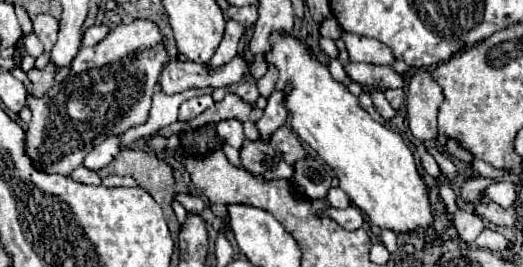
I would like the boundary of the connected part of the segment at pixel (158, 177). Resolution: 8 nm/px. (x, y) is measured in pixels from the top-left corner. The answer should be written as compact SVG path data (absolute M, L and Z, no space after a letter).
M123 148L117 154L117 158L109 166L101 168L97 174L101 178L111 176L111 174L135 178L137 184L143 190L147 190L153 196L153 200L163 208L171 236L177 240L181 224L177 222L173 208L171 208L171 202L175 196L175 180L173 180L173 172L165 160L159 160L157 156L153 156L145 150Z

